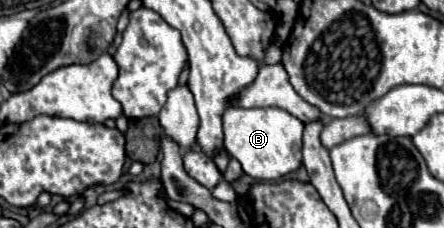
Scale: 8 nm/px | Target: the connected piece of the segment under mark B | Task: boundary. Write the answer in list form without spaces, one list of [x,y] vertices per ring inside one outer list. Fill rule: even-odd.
[[[229,107],[223,113],[223,131],[225,131],[225,151],[235,157],[243,171],[257,181],[281,179],[297,171],[303,163],[303,127],[305,123],[293,117],[291,113],[279,107],[267,109],[243,109]]]

